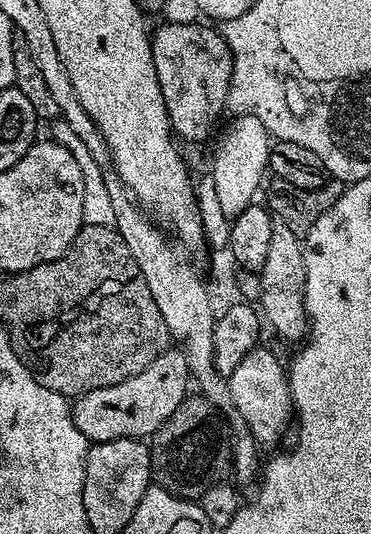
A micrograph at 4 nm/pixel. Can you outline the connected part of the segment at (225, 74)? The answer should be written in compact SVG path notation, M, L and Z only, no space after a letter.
M164 24L153 31L152 61L158 74L158 82L162 90L162 98L166 102L168 121L172 123L172 131L184 140L204 140L208 131L216 124L220 111L225 111L228 99L228 85L232 82L232 54L224 37L212 28L203 28L200 24Z

